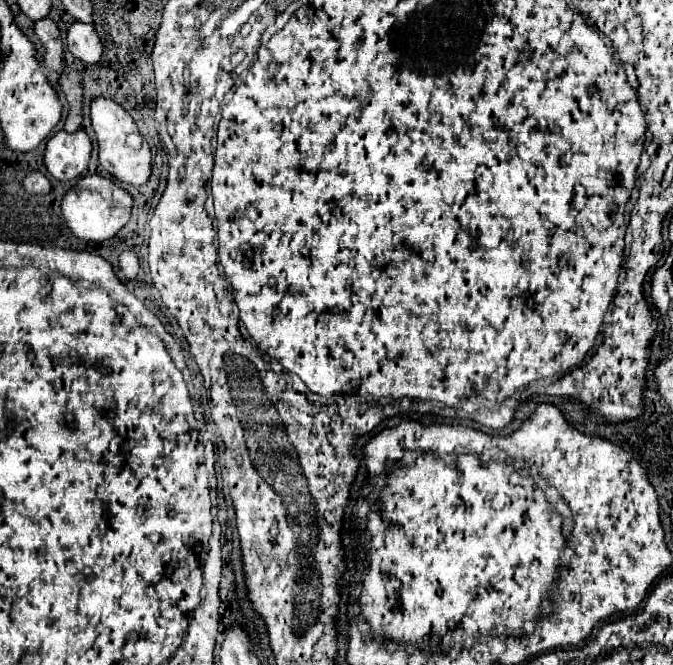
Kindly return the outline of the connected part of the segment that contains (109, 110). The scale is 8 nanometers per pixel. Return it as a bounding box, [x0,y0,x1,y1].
[91,97,151,185]

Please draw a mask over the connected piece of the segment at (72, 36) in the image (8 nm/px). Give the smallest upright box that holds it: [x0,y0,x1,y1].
[67,21,103,63]

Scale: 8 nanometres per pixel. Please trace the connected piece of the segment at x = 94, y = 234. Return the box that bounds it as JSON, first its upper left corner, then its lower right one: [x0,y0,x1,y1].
[61,175,133,241]

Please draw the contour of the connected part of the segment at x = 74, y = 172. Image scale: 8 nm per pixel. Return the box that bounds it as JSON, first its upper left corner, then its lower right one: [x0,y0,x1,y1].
[43,129,91,181]

